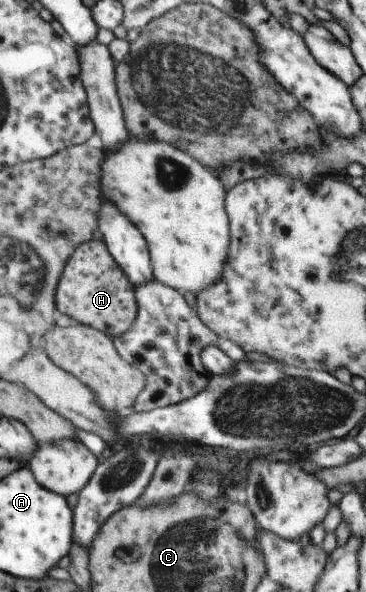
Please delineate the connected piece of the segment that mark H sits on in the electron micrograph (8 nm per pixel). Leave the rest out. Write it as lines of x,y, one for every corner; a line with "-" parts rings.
90,240
80,245
67,262
62,275
56,295
59,313
67,314
77,323
88,324
112,337
132,329
139,316
135,285
112,257
104,240

